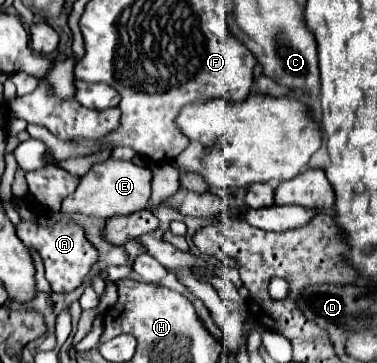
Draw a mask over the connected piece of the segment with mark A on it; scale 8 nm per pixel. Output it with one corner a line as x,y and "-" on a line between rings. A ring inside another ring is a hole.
62,214
60,222
56,222
52,226
42,226
32,220
20,220
20,222
22,224
16,226
16,236
24,242
24,246
28,246
40,254
40,258
44,262
44,270
46,270
46,280
50,282
52,290
66,294
66,292
72,292
74,288
82,286
86,274
98,260
98,250
86,238
84,228
80,224
76,224
70,214

